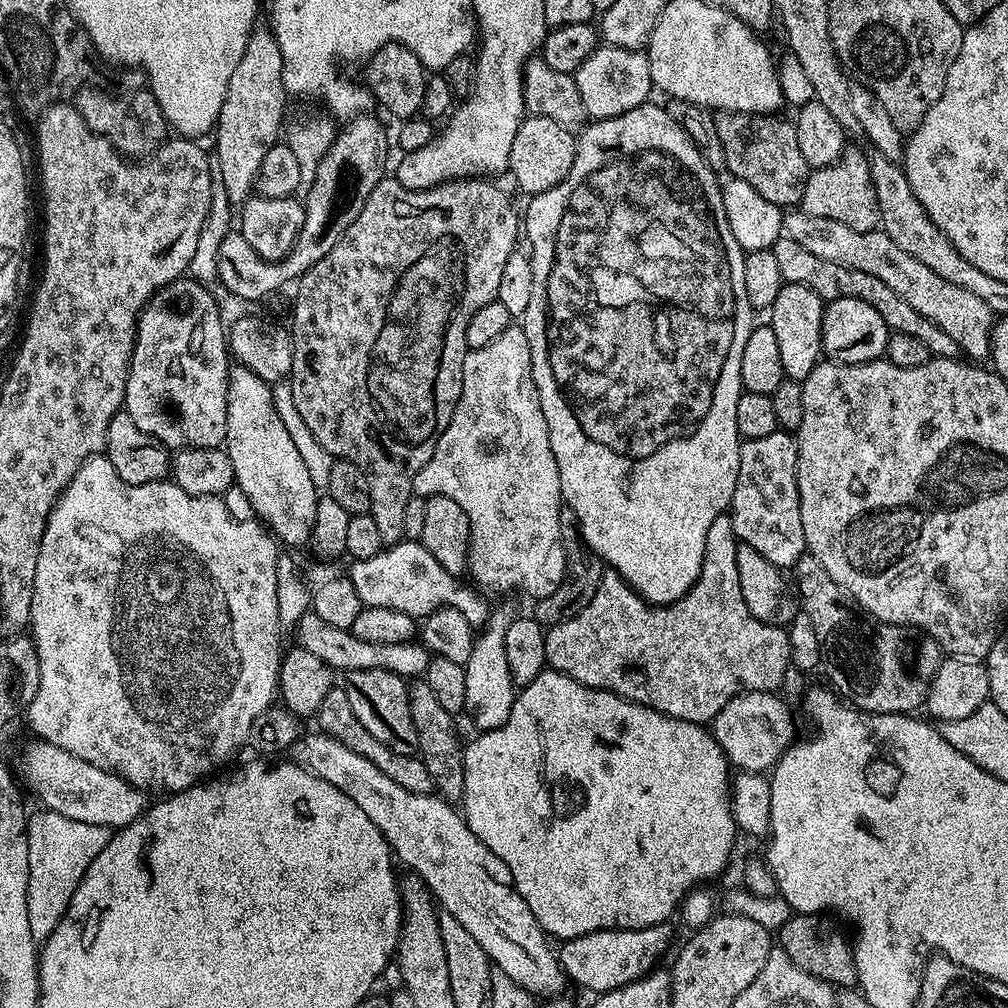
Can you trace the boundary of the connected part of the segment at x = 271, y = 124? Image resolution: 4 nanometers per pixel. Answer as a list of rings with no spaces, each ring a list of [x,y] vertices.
[[[257,27],[250,34],[246,42],[246,54],[242,54],[242,62],[238,62],[238,70],[230,74],[230,86],[226,90],[226,98],[222,102],[222,110],[216,119],[214,137],[216,136],[216,156],[214,152],[214,168],[218,173],[218,180],[224,183],[224,192],[233,206],[239,206],[253,195],[254,185],[262,158],[277,143],[282,136],[280,123],[284,120],[284,100],[286,93],[282,82],[282,52],[278,50],[278,42],[274,39],[267,27]]]

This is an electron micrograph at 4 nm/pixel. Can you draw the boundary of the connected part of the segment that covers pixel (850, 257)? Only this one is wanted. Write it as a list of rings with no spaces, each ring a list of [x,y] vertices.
[[[788,210],[784,212],[783,235],[794,238],[794,242],[810,250],[810,254],[826,258],[826,262],[838,262],[838,266],[850,266],[850,270],[862,270],[862,274],[871,274],[886,282],[886,286],[890,286],[898,298],[910,302],[922,318],[930,318],[930,322],[942,326],[942,330],[958,342],[961,353],[969,361],[984,362],[989,359],[994,323],[990,306],[962,286],[944,281],[925,263],[902,250],[883,230],[859,232],[850,230],[850,226],[842,222],[834,222],[834,218],[818,218],[802,210]]]

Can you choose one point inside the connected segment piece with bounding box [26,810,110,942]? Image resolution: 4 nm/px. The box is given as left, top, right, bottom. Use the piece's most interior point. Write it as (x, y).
(61, 850)

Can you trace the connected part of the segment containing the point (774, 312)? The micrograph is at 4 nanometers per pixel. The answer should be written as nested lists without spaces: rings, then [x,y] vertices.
[[[785,284],[778,290],[770,309],[770,323],[778,341],[778,353],[782,358],[782,370],[789,380],[803,381],[822,359],[822,318],[826,301],[810,286]]]

